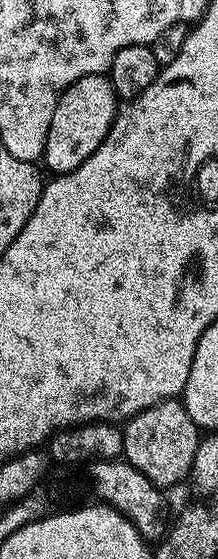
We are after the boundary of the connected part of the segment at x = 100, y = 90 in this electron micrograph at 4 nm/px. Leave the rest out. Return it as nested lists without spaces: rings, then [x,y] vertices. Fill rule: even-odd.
[[[106,74],[86,75],[63,90],[63,96],[53,109],[53,121],[49,121],[49,137],[45,141],[42,162],[51,173],[63,175],[77,169],[105,141],[111,122],[117,114],[117,96]]]

